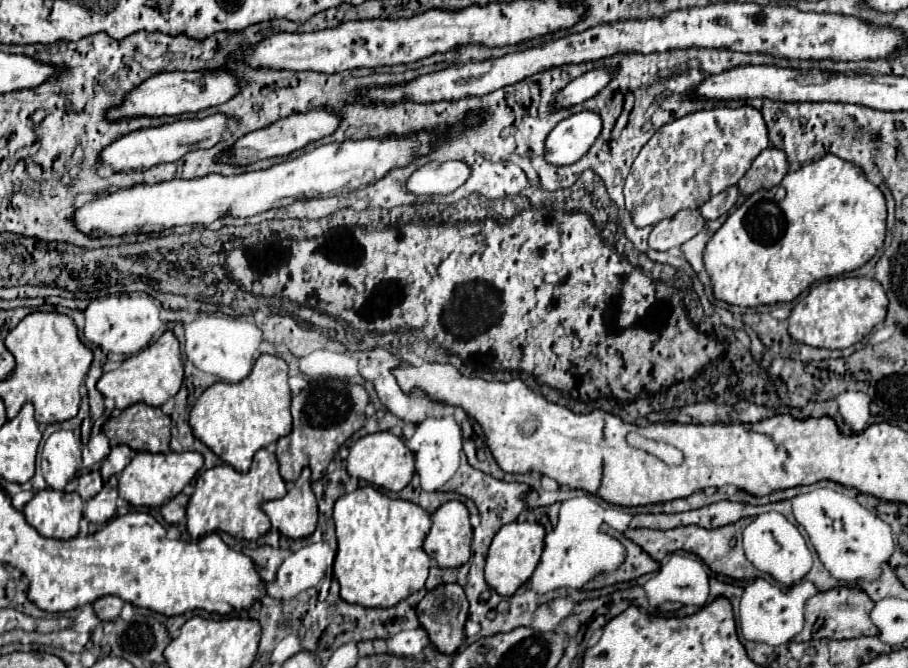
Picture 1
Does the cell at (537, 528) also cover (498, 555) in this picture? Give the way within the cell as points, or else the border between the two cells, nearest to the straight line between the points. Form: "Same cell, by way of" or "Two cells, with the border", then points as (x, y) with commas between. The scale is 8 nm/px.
Same cell, by way of (503, 553)

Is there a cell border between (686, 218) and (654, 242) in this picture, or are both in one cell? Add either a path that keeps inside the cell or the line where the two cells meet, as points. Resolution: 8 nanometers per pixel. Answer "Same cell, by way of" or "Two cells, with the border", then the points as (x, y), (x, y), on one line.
Same cell, by way of (667, 243)

